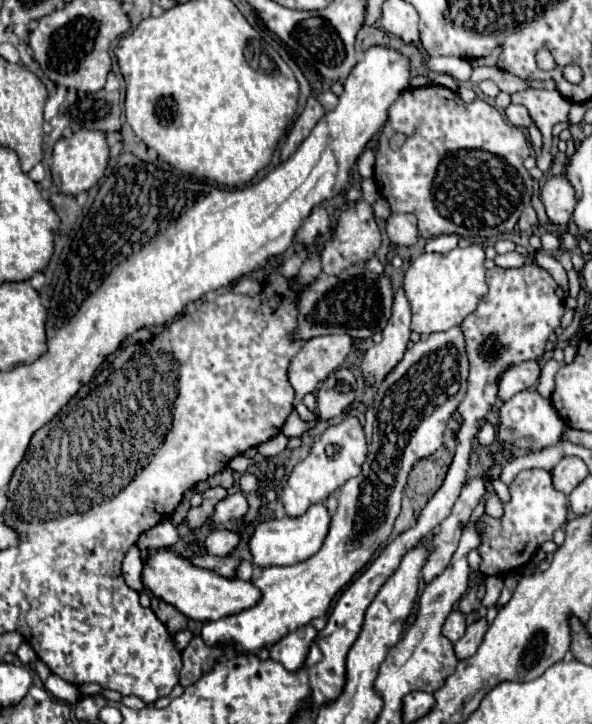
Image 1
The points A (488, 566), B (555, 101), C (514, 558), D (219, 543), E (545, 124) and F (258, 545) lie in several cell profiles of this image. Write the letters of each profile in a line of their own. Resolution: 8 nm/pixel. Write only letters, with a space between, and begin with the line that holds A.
A C
B E
D
F

